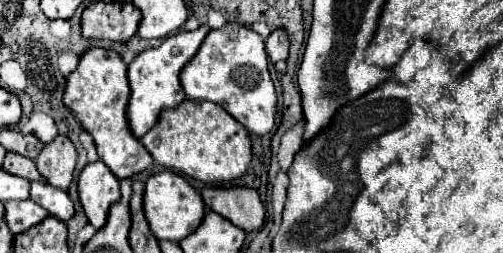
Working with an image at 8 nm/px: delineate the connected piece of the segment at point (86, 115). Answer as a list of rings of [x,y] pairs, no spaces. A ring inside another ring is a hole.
[[[102,47],[88,49],[80,57],[80,65],[76,67],[76,71],[70,73],[66,81],[64,103],[68,109],[76,109],[82,127],[94,137],[98,155],[108,165],[108,169],[118,179],[126,179],[140,171],[146,171],[154,163],[154,159],[146,151],[146,147],[142,147],[140,139],[132,135],[128,125],[126,109],[130,101],[130,87],[122,57],[116,51],[108,51]]]

